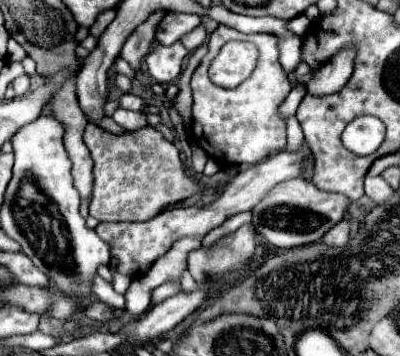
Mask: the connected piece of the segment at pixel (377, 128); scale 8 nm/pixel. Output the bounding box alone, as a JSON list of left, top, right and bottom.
[344,117,384,155]

